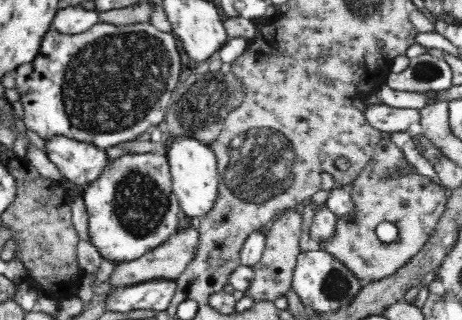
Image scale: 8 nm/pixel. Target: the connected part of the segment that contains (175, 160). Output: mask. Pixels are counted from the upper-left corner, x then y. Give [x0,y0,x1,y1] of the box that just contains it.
[166,137,219,218]

